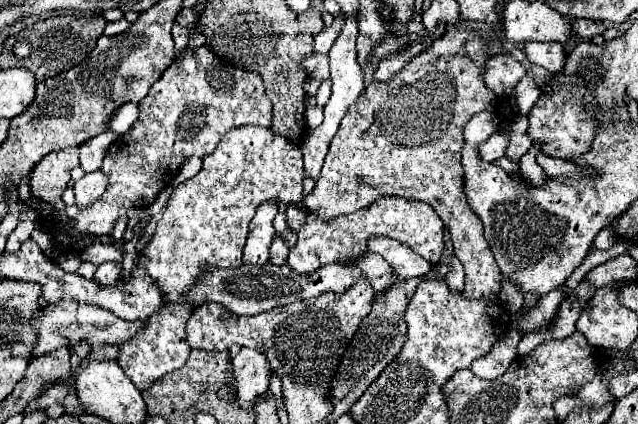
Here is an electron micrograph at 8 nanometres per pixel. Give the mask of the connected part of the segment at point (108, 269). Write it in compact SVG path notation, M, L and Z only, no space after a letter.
M103 263L97 267L93 281L101 287L109 287L109 285L115 285L119 281L121 273L123 273L121 263Z

